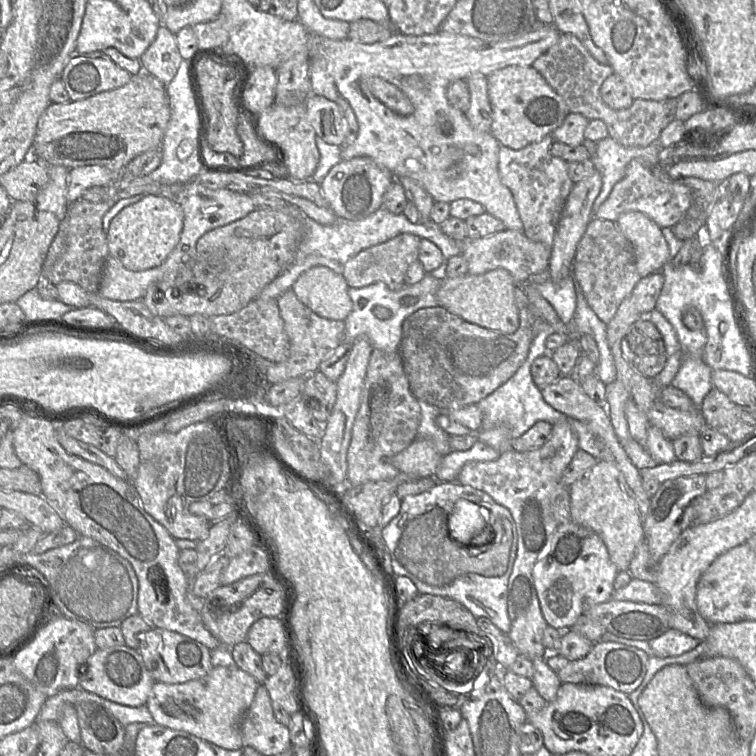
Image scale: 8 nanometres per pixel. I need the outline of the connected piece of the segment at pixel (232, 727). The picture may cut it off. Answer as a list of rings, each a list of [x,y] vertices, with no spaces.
[[[217,666],[198,680],[181,684],[155,682],[145,706],[160,726],[187,732],[226,750],[238,750],[243,748],[240,723],[258,686],[251,675],[238,667]]]

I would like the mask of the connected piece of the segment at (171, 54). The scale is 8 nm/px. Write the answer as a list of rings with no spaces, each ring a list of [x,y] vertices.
[[[161,24],[154,41],[139,58],[143,70],[167,85],[176,75],[183,60],[176,36]]]

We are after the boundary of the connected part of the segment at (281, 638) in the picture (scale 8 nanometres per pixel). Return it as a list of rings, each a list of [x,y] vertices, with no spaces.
[[[263,617],[250,627],[246,642],[259,655],[286,655],[287,637],[278,617]]]

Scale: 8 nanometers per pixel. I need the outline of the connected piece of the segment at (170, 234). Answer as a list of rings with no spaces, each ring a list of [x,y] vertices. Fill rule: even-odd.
[[[148,194],[124,208],[111,221],[107,233],[109,254],[130,271],[145,271],[161,265],[177,246],[183,229],[182,208],[172,197]]]

